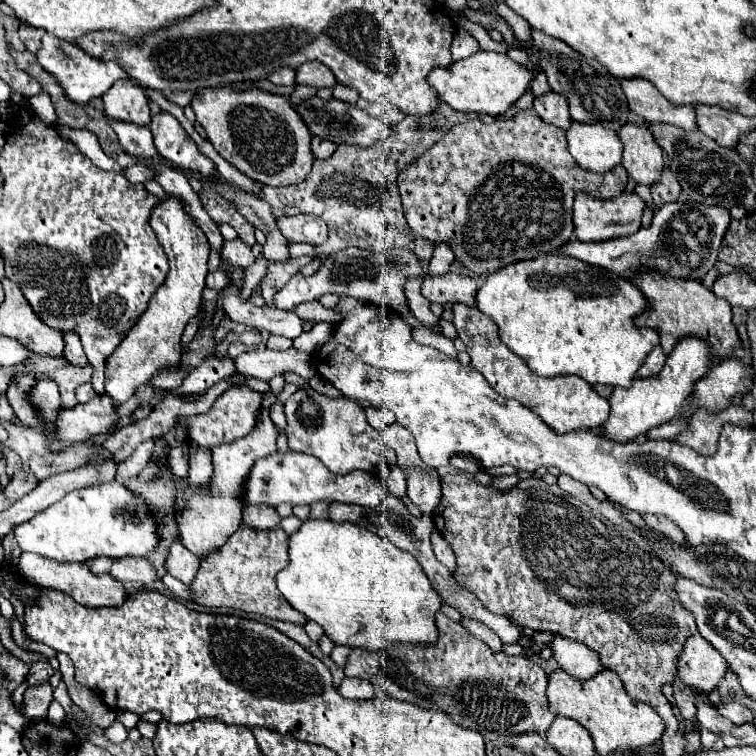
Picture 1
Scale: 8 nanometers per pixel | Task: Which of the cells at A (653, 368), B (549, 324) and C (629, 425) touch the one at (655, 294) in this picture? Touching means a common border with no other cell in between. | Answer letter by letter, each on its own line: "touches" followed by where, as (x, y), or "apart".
A: touches (663, 350)
B: touches (644, 311)
C: touches (695, 336)

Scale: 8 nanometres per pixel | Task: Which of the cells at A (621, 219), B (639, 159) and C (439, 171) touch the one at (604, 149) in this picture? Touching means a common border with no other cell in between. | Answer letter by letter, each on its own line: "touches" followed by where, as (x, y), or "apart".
A: apart
B: touches (621, 144)
C: touches (580, 164)

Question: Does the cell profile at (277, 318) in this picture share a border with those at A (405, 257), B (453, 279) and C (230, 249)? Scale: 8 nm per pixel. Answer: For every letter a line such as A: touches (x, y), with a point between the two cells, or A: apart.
A: touches (281, 309)
B: apart
C: touches (231, 263)

